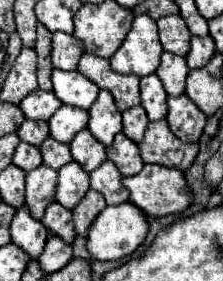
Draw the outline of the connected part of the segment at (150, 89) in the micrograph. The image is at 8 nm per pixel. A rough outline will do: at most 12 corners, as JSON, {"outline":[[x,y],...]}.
{"outline":[[155,73],[141,79],[141,107],[167,117],[167,93]]}

